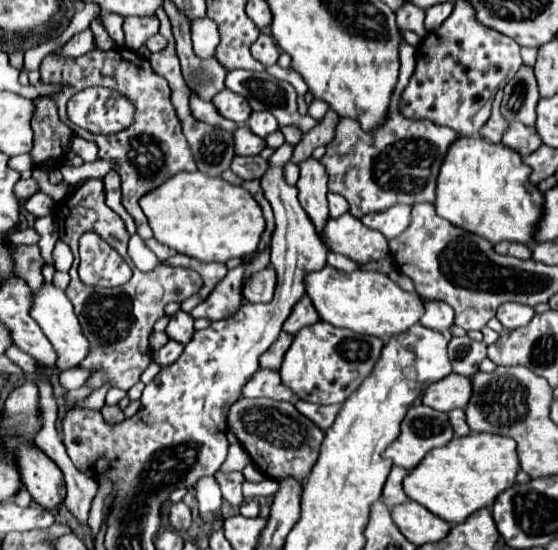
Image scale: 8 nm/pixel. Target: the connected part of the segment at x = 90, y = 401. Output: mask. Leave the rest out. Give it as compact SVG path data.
M105 382L101 388L97 388L91 396L87 396L83 402L79 402L79 406L87 406L87 408L95 408L95 410L99 410L105 402L105 394L107 394L107 390L111 388L111 384L109 382Z

